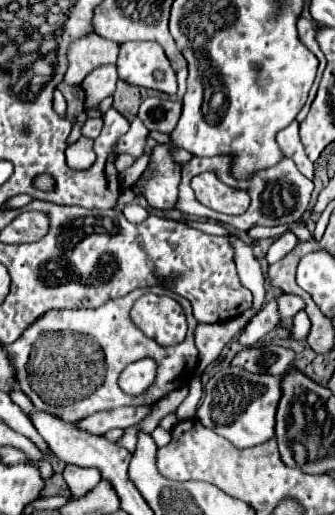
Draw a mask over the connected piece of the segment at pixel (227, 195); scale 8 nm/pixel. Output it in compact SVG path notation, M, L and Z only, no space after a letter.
M204 172L192 178L192 190L200 204L220 214L244 214L250 204L248 192L226 186L216 172Z

